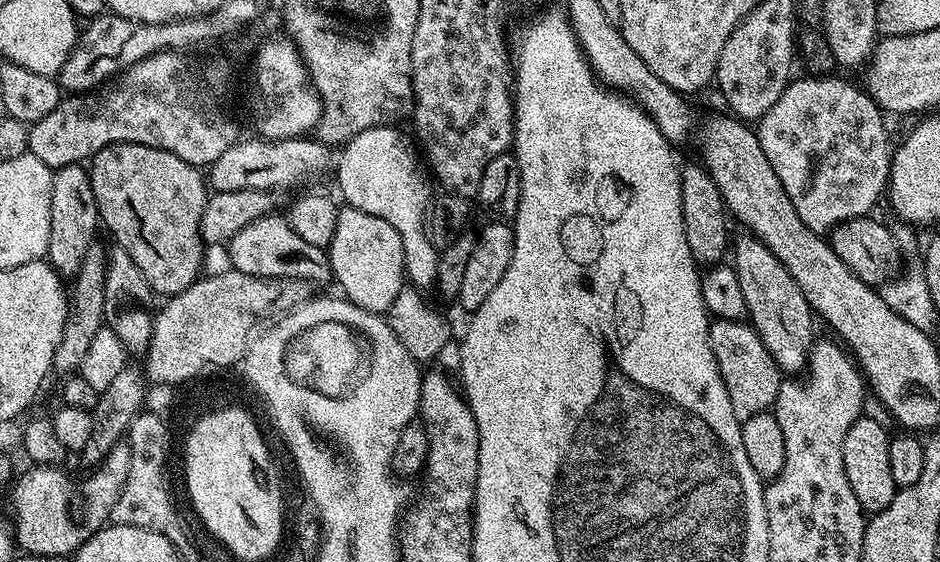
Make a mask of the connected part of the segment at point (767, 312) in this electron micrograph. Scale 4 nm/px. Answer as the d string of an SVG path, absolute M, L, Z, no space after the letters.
M751 234L735 237L731 245L730 260L742 282L742 294L746 298L747 319L752 328L762 338L762 346L770 350L774 362L781 373L800 374L808 367L808 356L812 353L812 320L814 313L806 302L806 294L790 278L790 270L774 258L774 254L758 237Z

